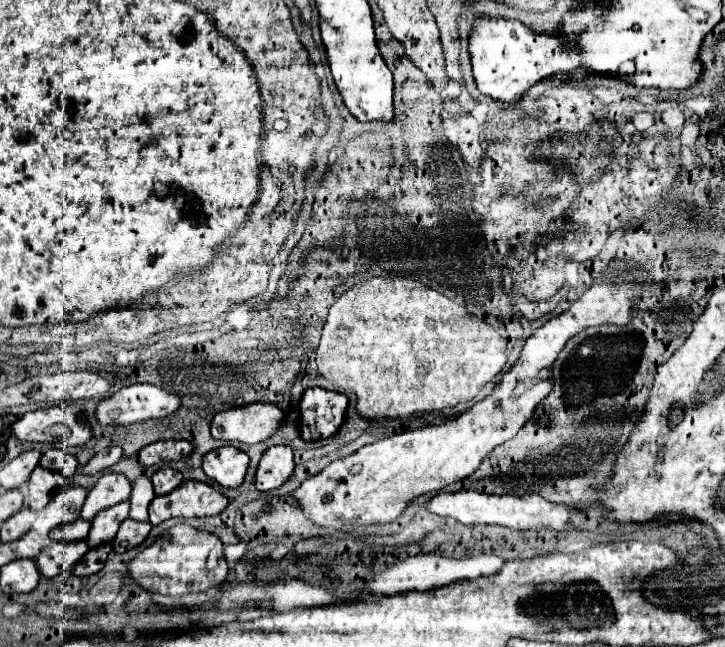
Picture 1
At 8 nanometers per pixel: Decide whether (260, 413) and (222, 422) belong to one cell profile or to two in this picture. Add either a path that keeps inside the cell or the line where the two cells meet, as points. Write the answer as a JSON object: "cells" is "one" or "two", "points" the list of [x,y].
{"cells":"one","points":[[242,431]]}

